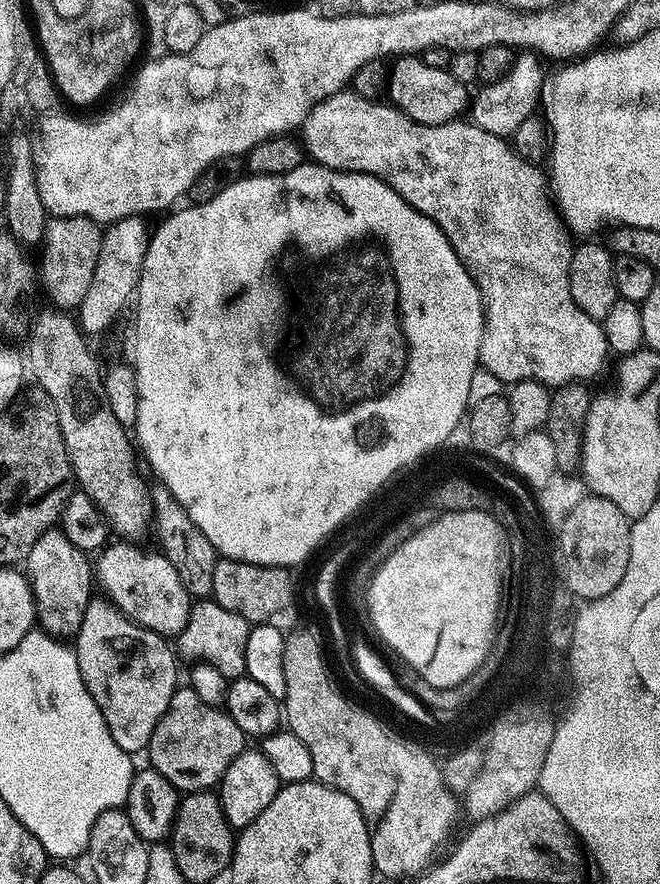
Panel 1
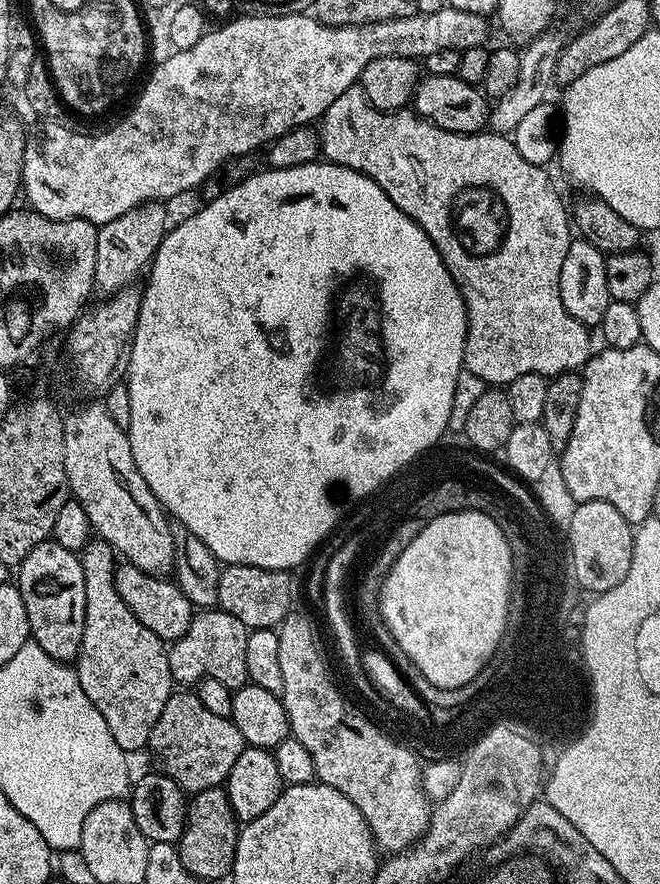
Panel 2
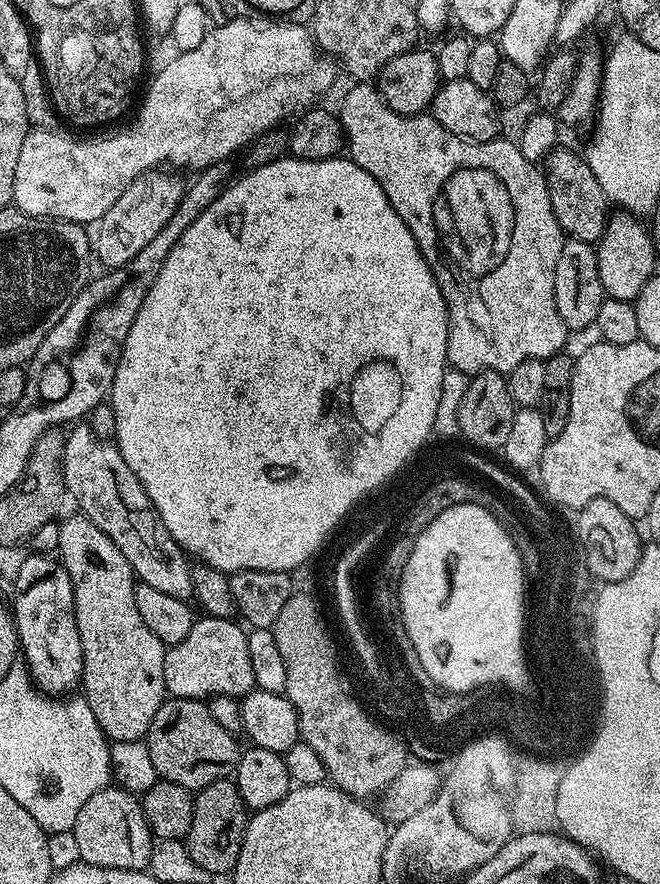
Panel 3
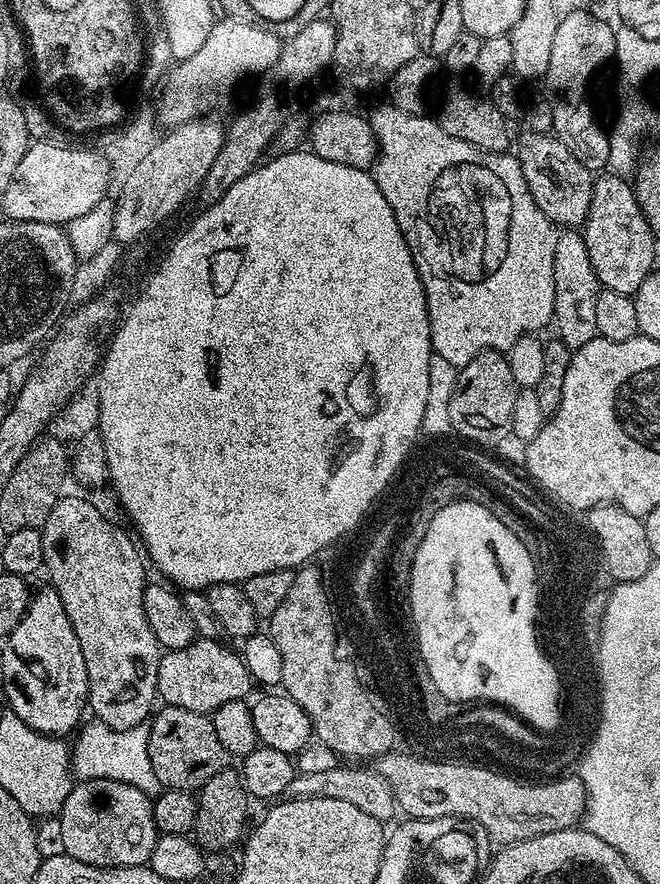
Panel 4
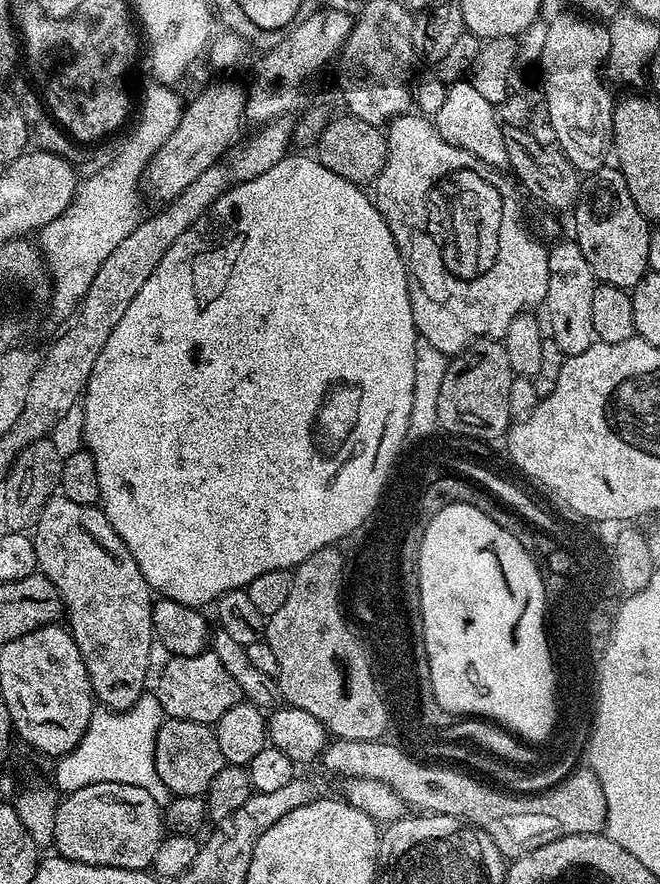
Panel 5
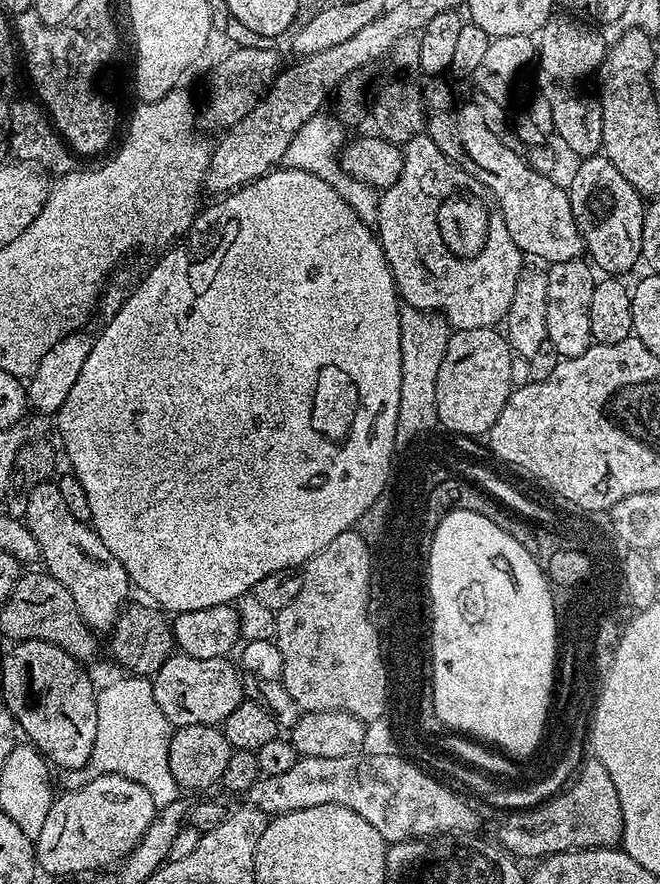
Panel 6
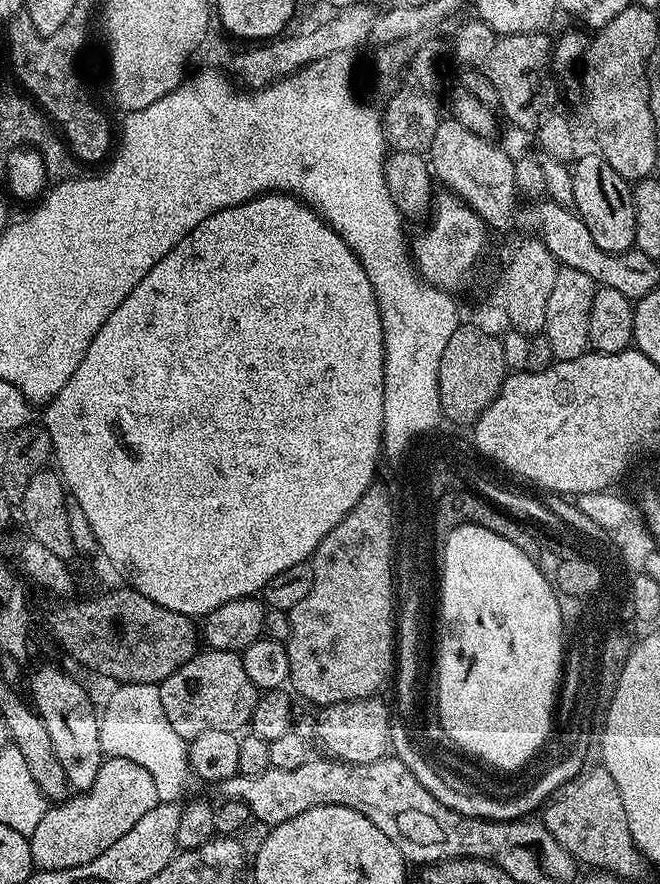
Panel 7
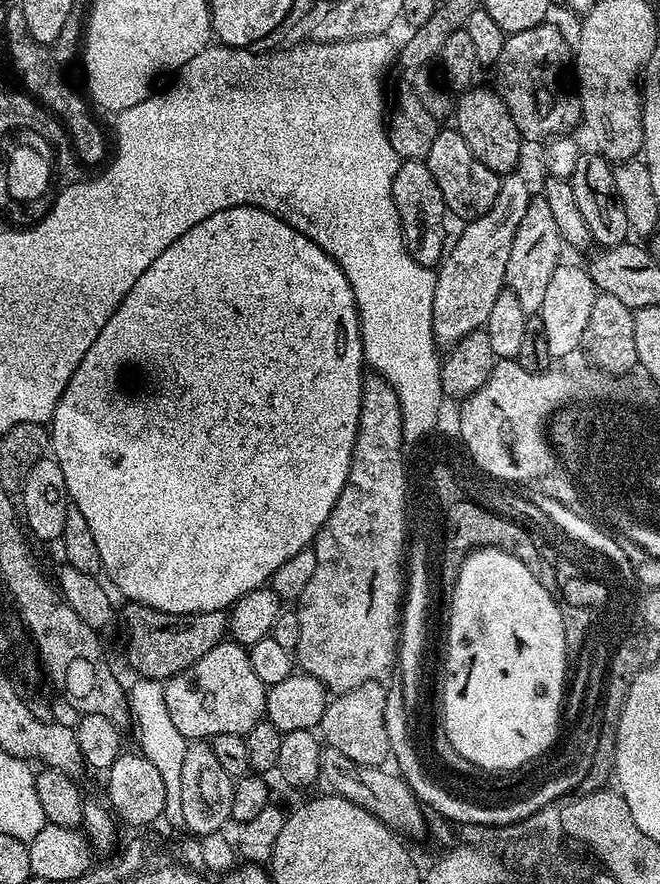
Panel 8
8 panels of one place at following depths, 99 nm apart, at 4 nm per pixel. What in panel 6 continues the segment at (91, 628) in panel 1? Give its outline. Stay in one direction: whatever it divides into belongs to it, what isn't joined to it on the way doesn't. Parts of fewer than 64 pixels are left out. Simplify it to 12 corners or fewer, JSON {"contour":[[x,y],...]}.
{"contour":[[56,482],[33,484],[22,519],[43,567],[93,630],[130,600],[122,562],[70,514]]}

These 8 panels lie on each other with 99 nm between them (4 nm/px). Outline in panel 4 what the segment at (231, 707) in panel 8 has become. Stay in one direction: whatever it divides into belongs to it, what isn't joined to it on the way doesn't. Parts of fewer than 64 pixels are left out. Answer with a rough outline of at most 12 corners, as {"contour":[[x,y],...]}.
{"contour":[[197,638],[165,651],[159,699],[211,714],[248,700],[243,655]]}

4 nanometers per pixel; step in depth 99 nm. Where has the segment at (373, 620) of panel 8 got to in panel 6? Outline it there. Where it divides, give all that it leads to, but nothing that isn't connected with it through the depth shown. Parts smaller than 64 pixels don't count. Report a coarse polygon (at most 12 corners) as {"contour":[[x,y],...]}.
{"contour":[[340,536],[276,613],[301,713],[376,717],[368,557]]}

